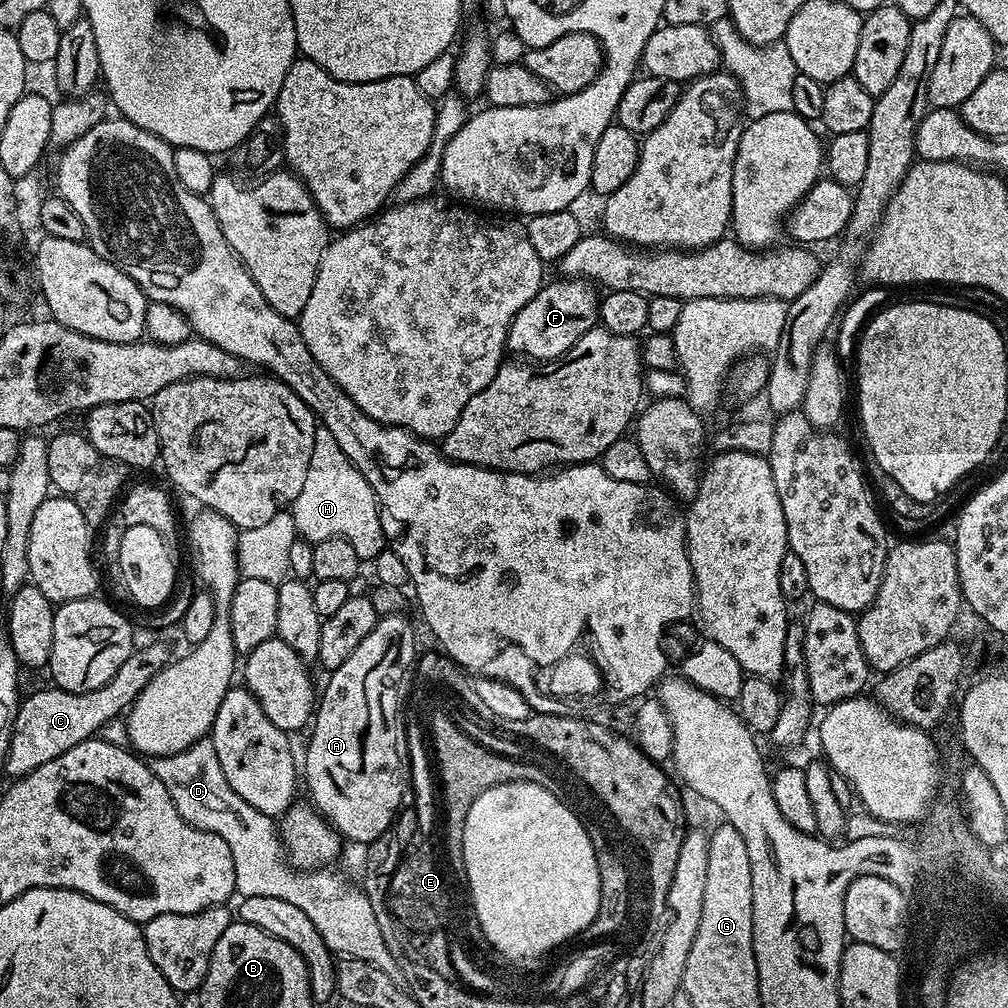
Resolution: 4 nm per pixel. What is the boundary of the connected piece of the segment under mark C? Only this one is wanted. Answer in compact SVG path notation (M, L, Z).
M156 654L144 658L134 670L124 672L124 680L116 680L117 672L93 692L63 692L61 688L48 686L45 692L25 695L16 709L16 726L12 733L12 758L20 762L23 769L31 770L42 766L46 760L56 760L66 750L78 746L84 740L93 739L103 724L108 724L116 715L131 708L132 704L146 690L146 686L160 672Z

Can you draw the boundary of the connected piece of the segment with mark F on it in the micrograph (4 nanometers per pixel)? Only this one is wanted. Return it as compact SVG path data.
M587 278L561 279L549 279L518 311L508 331L507 347L511 351L513 348L516 352L525 352L536 360L560 358L571 353L576 341L587 331L597 327L602 299L601 293L596 293L597 285Z

